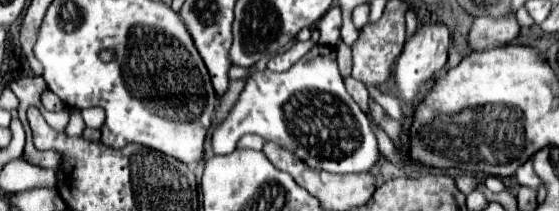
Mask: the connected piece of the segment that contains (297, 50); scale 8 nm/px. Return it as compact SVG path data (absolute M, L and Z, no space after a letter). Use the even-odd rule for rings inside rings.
M297 41L291 49L287 49L285 53L279 53L279 55L275 55L269 63L267 63L267 67L271 69L271 71L277 71L277 73L281 73L281 71L289 71L309 49L313 47L313 43L311 41L305 41L305 43L301 43L301 41Z

